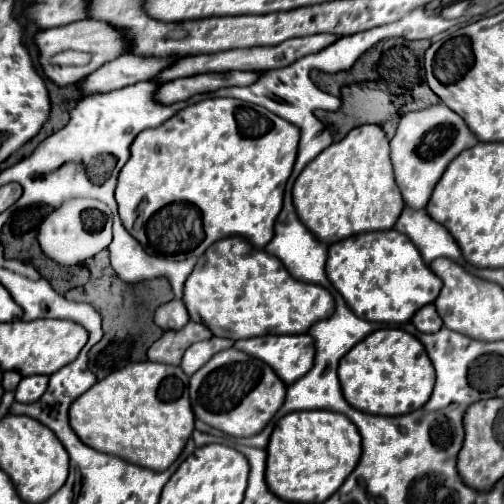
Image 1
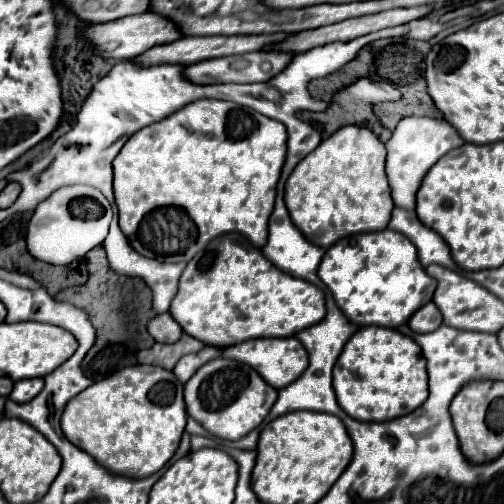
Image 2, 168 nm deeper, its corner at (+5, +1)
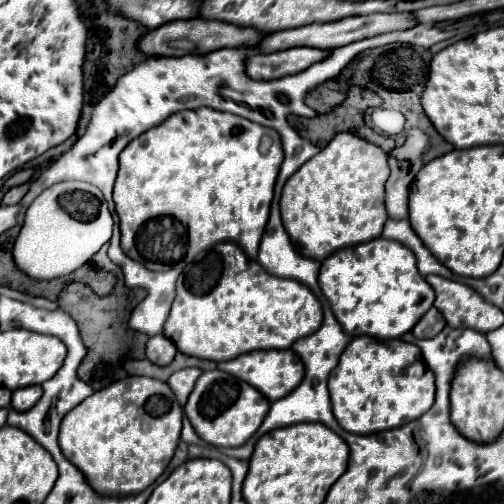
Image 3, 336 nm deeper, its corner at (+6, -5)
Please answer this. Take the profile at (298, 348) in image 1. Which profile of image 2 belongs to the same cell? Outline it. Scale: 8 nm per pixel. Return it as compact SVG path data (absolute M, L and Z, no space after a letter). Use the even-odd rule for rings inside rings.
M255 338L255 340L245 340L241 344L233 344L223 348L223 356L229 356L233 360L241 360L245 364L251 364L253 368L257 368L257 372L261 372L261 376L265 378L265 382L273 384L273 388L281 390L287 384L291 384L293 380L297 380L305 368L307 368L307 350L303 348L303 344L295 338Z

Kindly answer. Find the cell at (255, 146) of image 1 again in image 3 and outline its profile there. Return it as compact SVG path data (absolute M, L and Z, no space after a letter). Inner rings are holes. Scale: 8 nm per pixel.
M212 108L172 114L156 128L132 140L120 154L114 204L120 218L122 250L148 270L182 270L198 252L218 242L234 242L248 258L256 260L280 164L280 136L272 128Z

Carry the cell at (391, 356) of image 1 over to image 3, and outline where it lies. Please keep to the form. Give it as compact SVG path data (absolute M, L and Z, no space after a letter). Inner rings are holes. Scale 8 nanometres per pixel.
M360 336L346 346L340 356L340 364L330 374L328 390L336 420L350 434L374 434L408 424L432 408L436 394L434 372L426 366L420 350L414 344L402 340L376 340L368 336Z

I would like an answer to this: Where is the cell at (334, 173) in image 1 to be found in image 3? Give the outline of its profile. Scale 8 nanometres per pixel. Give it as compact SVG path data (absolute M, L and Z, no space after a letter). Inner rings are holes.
M342 132L336 134L334 140L320 150L314 158L310 158L296 174L288 178L282 190L280 198L280 214L284 228L296 246L296 250L312 260L324 260L332 252L356 246L362 242L370 242L382 234L382 226L388 220L386 208L384 208L384 184L390 176L388 168L388 154L382 152L382 148L358 138L356 134Z

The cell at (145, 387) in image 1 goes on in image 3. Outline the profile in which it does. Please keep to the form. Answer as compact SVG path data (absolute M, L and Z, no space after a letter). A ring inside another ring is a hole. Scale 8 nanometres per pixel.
M128 376L120 382L112 382L112 386L106 386L100 392L94 392L90 398L86 398L82 404L70 410L60 424L58 444L64 456L78 470L82 470L82 474L86 476L92 490L96 490L96 494L130 496L154 484L156 478L166 470L178 446L180 428L182 428L182 408L176 402L176 396L172 394L170 386L154 378Z

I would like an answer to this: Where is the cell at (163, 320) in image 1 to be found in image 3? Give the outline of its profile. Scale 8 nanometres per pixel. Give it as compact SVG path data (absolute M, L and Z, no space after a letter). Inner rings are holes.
M162 334L152 336L146 344L146 358L156 366L168 366L176 356L176 346Z

